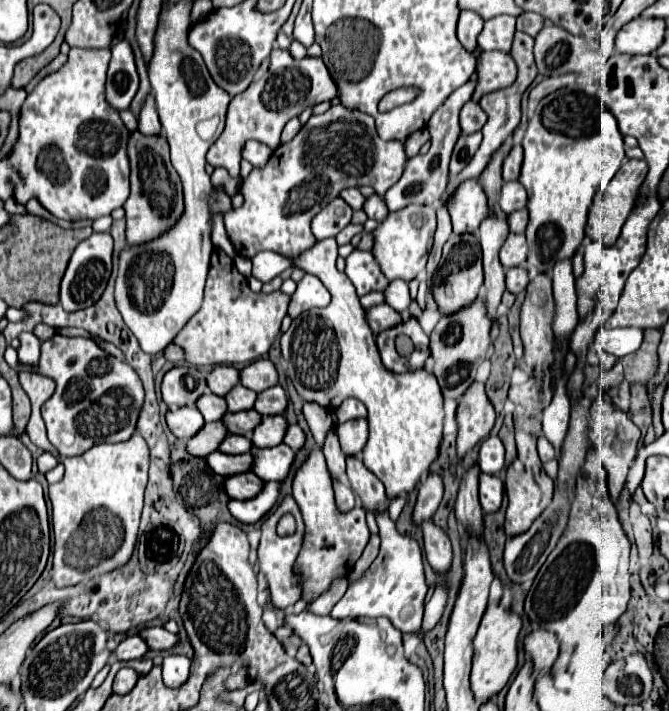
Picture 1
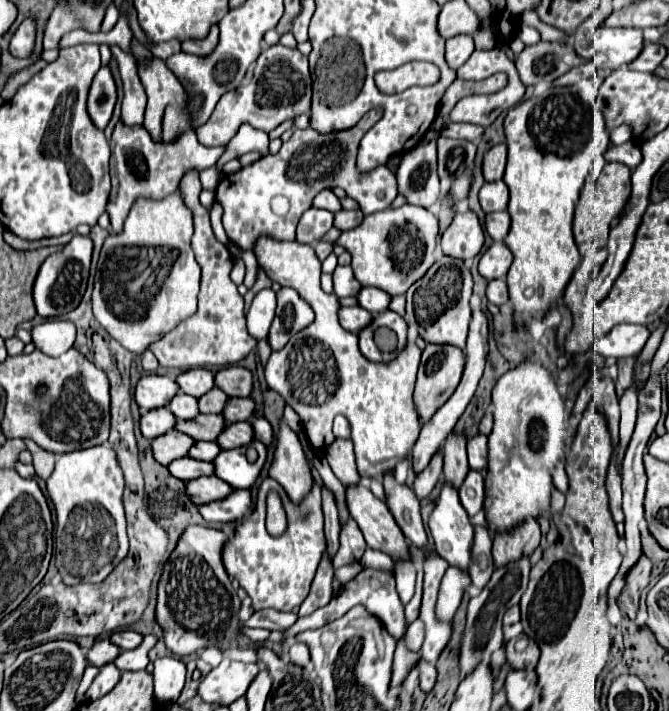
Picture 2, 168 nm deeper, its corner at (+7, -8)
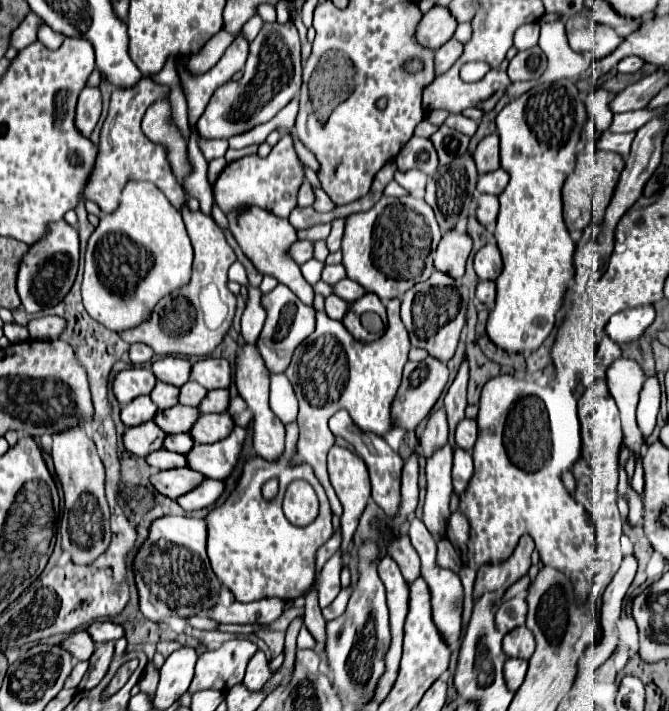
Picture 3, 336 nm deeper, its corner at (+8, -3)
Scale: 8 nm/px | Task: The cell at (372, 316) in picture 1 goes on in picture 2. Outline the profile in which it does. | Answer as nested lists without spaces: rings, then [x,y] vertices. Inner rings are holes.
[[[341,308],[339,310],[339,322],[345,330],[359,334],[367,324],[371,324],[371,312],[367,312],[365,308]]]

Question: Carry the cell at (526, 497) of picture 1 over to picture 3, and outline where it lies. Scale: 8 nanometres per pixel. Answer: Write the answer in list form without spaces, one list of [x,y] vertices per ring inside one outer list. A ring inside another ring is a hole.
[[[524,535],[518,541],[518,545],[508,561],[498,563],[498,565],[480,567],[476,581],[474,581],[474,593],[472,593],[474,601],[480,599],[484,593],[494,593],[498,589],[506,591],[510,585],[514,585],[518,579],[522,579],[530,569],[532,551],[534,551],[534,541],[532,541],[532,537]]]

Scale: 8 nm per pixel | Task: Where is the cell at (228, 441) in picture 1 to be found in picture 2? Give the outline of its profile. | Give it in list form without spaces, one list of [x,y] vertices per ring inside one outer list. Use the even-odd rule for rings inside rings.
[[[195,442],[193,448],[189,450],[189,456],[195,460],[211,462],[211,460],[215,460],[215,456],[219,456],[219,452],[221,452],[221,448],[215,442]]]

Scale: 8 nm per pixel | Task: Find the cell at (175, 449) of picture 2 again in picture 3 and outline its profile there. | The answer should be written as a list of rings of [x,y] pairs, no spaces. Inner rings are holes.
[[[150,421],[150,423],[140,423],[138,427],[128,427],[122,435],[122,443],[128,453],[146,457],[152,451],[162,449],[164,437],[166,433],[160,431],[154,421]]]

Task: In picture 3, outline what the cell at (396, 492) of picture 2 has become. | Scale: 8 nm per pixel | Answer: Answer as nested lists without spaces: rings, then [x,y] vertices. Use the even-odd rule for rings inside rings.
[[[340,409],[340,411],[330,419],[330,431],[332,431],[334,435],[344,437],[344,439],[354,447],[354,451],[364,459],[364,463],[368,465],[368,471],[370,471],[370,479],[372,479],[372,499],[374,499],[374,501],[384,509],[384,513],[392,519],[392,517],[396,515],[396,511],[398,511],[398,501],[400,501],[400,473],[402,473],[402,465],[404,465],[402,457],[400,457],[398,453],[394,453],[382,437],[378,437],[378,435],[374,435],[374,433],[364,433],[364,431],[360,431],[360,429],[352,423],[348,411],[344,411],[344,409]]]

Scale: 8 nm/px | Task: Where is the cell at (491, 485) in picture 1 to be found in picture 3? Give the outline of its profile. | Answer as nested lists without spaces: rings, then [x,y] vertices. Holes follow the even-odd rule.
[[[454,449],[454,465],[452,465],[452,483],[454,483],[454,491],[460,495],[464,493],[470,477],[474,471],[474,463],[472,463],[472,455],[466,449]]]

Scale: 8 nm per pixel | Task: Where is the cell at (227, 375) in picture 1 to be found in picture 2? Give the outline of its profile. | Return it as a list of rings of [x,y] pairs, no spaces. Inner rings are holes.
[[[193,368],[193,370],[183,372],[177,378],[177,384],[185,394],[191,394],[191,396],[199,398],[215,386],[215,374],[209,368]]]

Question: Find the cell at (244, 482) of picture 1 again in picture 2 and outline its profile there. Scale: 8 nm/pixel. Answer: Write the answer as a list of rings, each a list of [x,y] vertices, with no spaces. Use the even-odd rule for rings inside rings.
[[[201,476],[187,484],[187,494],[195,504],[209,504],[215,500],[223,500],[233,492],[229,484],[223,484],[217,476]]]

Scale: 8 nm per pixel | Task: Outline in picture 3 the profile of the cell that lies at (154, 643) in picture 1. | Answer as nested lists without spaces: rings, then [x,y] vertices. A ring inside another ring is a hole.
[[[102,621],[102,623],[92,623],[90,629],[86,629],[88,635],[92,635],[92,639],[96,643],[102,643],[102,641],[116,641],[120,637],[124,637],[124,629],[116,623],[110,623],[110,621]]]

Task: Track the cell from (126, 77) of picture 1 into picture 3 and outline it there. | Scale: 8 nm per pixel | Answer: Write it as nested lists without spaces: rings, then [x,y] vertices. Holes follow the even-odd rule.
[[[86,87],[76,103],[76,127],[78,131],[82,131],[82,135],[90,137],[92,129],[98,123],[102,111],[102,97],[100,97],[100,89],[90,89]]]

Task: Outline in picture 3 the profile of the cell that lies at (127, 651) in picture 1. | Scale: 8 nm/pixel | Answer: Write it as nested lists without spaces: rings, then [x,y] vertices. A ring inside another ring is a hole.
[[[76,631],[74,635],[66,637],[60,643],[60,647],[66,649],[66,651],[70,651],[70,655],[76,661],[88,661],[90,655],[94,653],[94,641],[90,639],[90,635],[86,631]]]

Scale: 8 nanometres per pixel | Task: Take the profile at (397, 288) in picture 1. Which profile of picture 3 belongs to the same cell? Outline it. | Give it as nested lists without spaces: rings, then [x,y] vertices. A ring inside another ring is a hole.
[[[342,279],[342,281],[338,281],[338,283],[334,283],[332,285],[332,291],[334,291],[334,295],[338,295],[340,299],[344,299],[344,301],[348,301],[348,303],[352,303],[354,299],[360,299],[366,291],[358,285],[358,283],[354,283],[352,279]]]

